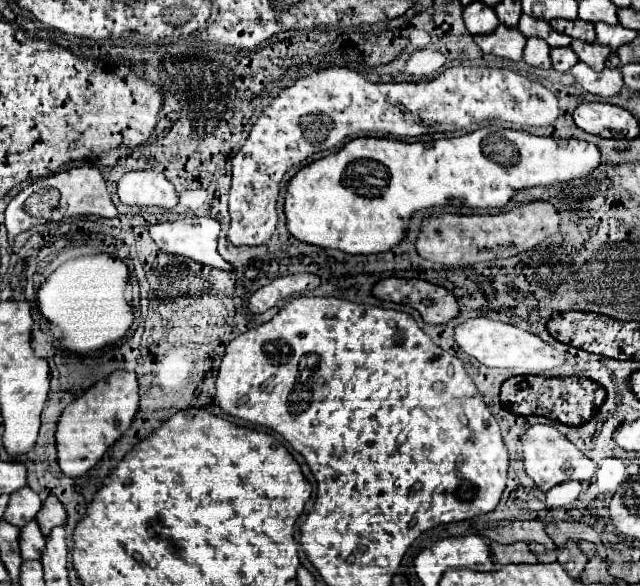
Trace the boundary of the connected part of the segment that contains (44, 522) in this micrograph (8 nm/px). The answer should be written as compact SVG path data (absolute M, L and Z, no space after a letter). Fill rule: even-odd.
M47 496L47 498L43 500L43 506L41 506L41 510L37 512L35 520L37 520L43 536L47 536L47 534L51 532L51 528L65 524L67 514L65 514L65 508L63 508L63 504L59 502L57 496Z

